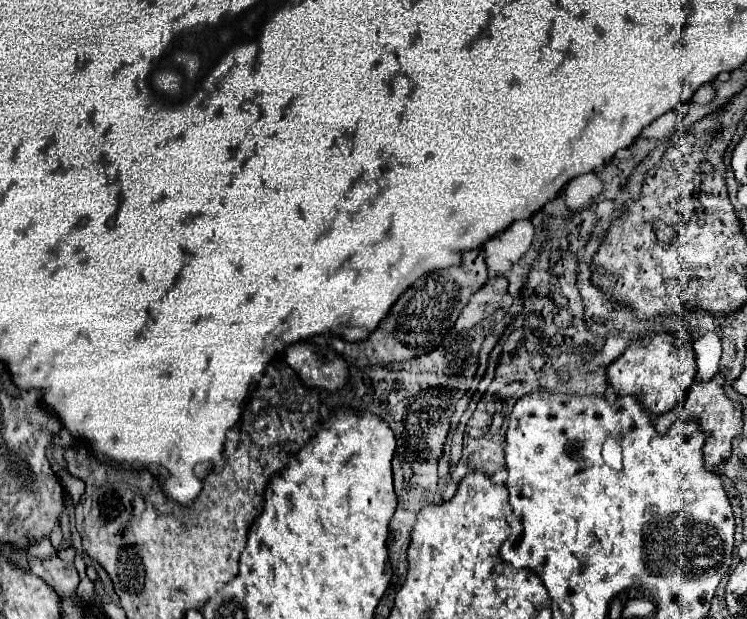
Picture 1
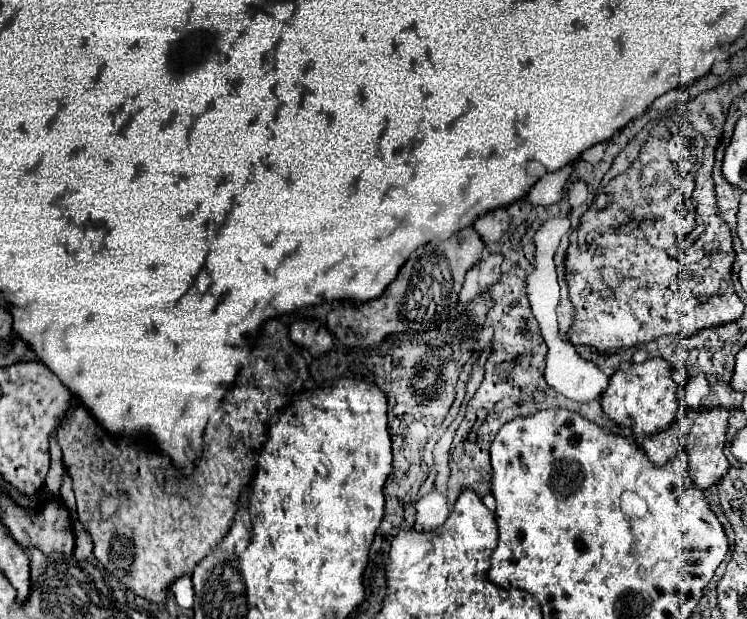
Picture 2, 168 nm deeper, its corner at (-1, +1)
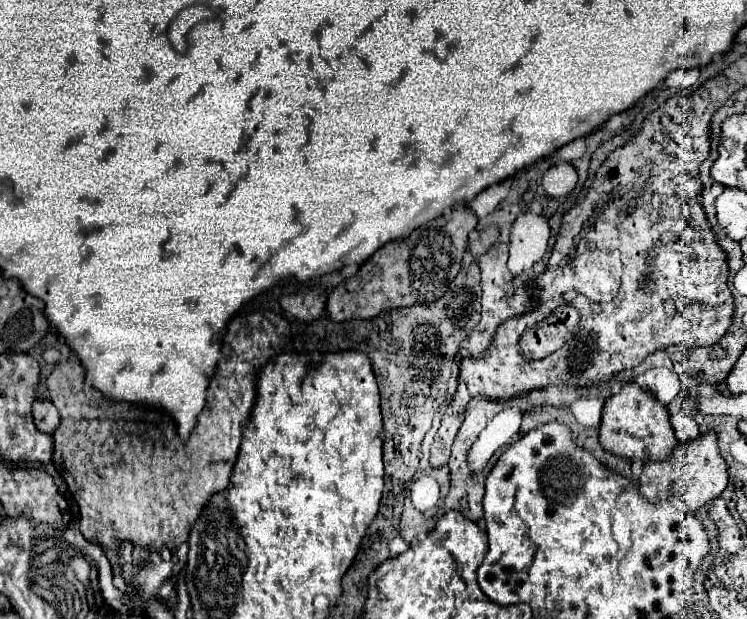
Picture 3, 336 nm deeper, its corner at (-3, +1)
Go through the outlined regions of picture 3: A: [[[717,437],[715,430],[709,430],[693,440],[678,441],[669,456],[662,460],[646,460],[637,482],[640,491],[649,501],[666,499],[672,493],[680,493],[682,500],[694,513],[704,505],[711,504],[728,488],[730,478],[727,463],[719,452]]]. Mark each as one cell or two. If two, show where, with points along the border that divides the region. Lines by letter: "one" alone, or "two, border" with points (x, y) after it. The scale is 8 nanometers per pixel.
A: one

